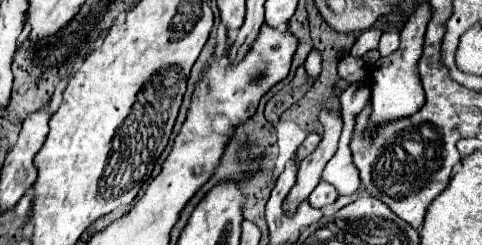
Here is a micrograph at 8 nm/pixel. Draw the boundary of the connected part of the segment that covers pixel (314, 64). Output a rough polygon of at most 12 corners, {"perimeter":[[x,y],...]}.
{"perimeter":[[316,48],[308,54],[304,66],[312,78],[322,70],[322,56]]}

